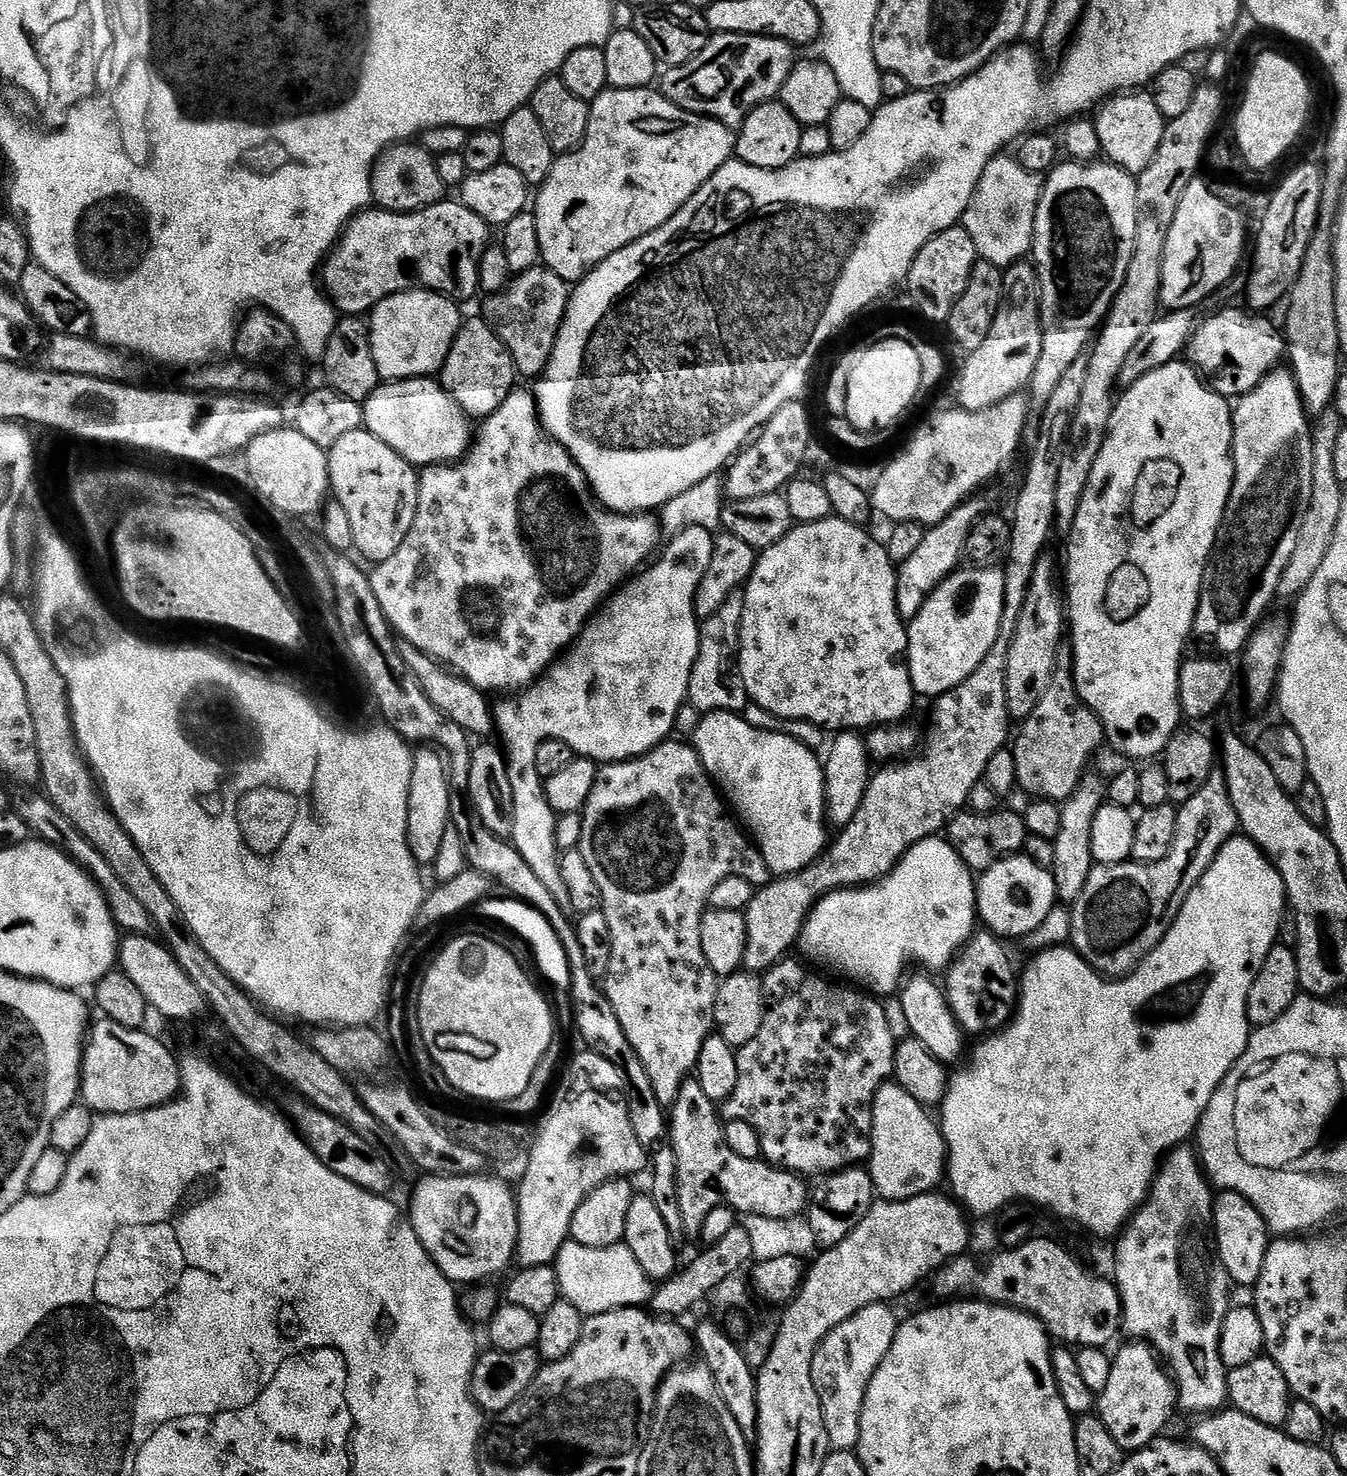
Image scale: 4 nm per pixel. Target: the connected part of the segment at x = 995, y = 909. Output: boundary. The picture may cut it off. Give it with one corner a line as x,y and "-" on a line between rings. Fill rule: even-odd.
1017,854
999,860
979,873
976,885
976,911
983,927
1001,937
1023,938
1042,925
1052,908
1057,907
1056,887
1051,871
1038,866
1028,856

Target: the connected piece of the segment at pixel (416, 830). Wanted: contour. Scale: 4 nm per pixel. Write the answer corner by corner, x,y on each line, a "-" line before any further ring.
424,746
412,757
410,774
410,798
408,799
408,845
410,854
421,866
432,864
440,856
444,839
450,836
450,786
444,757
432,746

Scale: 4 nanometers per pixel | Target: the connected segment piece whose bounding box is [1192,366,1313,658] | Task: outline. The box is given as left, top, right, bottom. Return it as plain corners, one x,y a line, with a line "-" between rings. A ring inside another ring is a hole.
1278,366
1254,390
1235,401
1232,413
1232,461
1234,478
1230,498
1214,542
1214,550
1204,571
1204,586
1200,590
1200,601
1194,618
1192,636
1205,644
1205,649
1216,654
1232,655
1243,653
1248,637
1265,619
1268,607
1280,591
1280,579
1294,545
1298,542
1298,526
1310,506
1310,490
1313,482
1312,430
1307,422
1297,390
1296,380
1287,367

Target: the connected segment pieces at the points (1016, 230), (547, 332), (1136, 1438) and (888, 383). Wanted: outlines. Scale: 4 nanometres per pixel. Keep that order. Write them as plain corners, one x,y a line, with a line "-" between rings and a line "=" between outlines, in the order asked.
1011,155
993,156
986,170
982,170
982,178
962,217
962,227
970,238
974,238
979,259
1007,270
1031,253
1034,214
1038,210
1044,181
1041,173
1027,172
=
537,266
519,273
502,291
491,293
485,299
487,301
481,315
507,347
521,377
539,377
547,367
568,308
569,295
570,286
567,281
548,268
=
1128,1342
1120,1353
1112,1356
1110,1379
1106,1381
1106,1390
1098,1394
1094,1412
1102,1426
1110,1430
1114,1442
1128,1454
1151,1444
1163,1433
1160,1431
1178,1412
1176,1382
1151,1344
=
884,340
866,348
850,372
846,419
863,432
884,432
921,395
922,369
914,346
905,340

